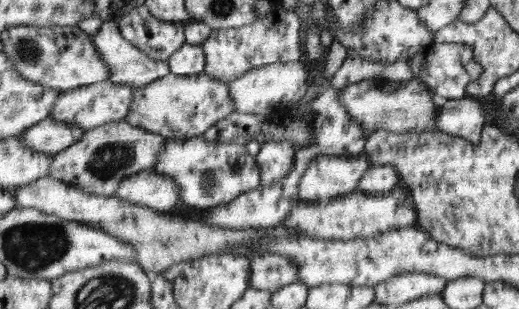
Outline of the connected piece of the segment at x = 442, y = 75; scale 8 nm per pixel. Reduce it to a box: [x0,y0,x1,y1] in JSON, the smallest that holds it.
[403,43,483,100]

